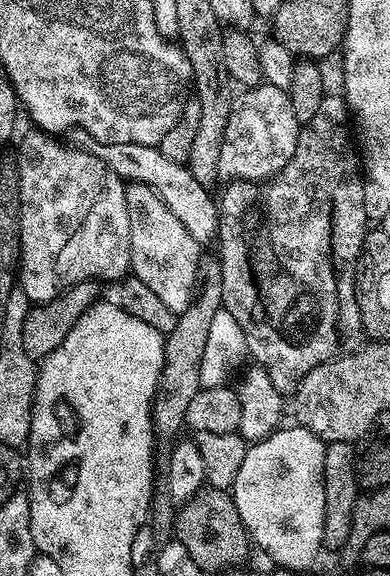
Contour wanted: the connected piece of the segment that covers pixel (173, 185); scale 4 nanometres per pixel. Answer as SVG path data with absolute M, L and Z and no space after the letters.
M91 142L88 150L91 155L100 157L112 170L114 170L123 181L130 183L147 183L155 193L164 201L164 205L168 205L168 209L172 209L172 213L176 213L176 218L183 223L188 229L188 233L192 233L192 237L200 245L213 244L218 237L218 204L215 196L210 196L211 192L204 185L200 185L200 181L196 181L196 177L192 177L189 166L186 163L177 163L169 160L158 147L141 147L140 145L112 145L111 143Z

